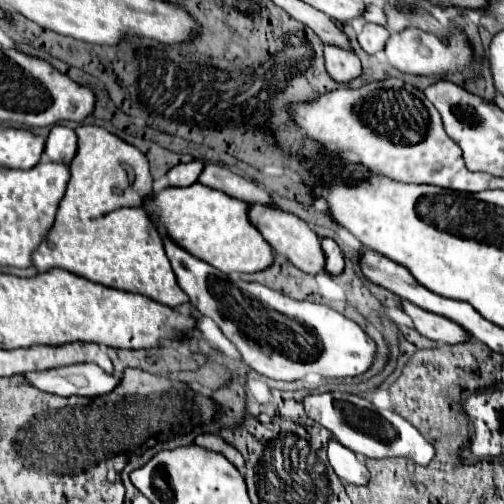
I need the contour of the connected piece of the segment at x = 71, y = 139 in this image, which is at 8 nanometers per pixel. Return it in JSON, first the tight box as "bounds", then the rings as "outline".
{"bounds":[46,125,76,163],"outline":[[[56,125],[52,127],[48,139],[46,139],[46,155],[50,157],[50,161],[54,163],[70,163],[76,155],[76,131],[72,127],[64,127],[64,125]]]}

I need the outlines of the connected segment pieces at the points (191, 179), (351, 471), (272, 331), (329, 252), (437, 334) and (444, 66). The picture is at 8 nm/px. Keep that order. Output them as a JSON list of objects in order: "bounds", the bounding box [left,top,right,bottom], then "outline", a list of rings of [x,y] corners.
[{"bounds":[166,161,204,187],"outline":[[[190,161],[184,165],[172,167],[166,177],[168,177],[172,187],[188,187],[188,185],[194,185],[198,181],[202,169],[204,169],[202,161]]]},{"bounds":[328,441,370,485],"outline":[[[330,441],[328,461],[344,485],[366,485],[370,481],[366,465],[360,463],[356,455],[350,453],[350,449],[340,445],[338,441]]]},{"bounds":[162,233,376,381],"outline":[[[162,233],[162,239],[178,285],[190,297],[190,303],[222,329],[244,361],[258,373],[280,381],[296,381],[308,373],[344,379],[358,377],[372,367],[376,343],[352,319],[328,305],[296,301],[260,283],[234,283],[228,275],[176,245],[166,233]]]},{"bounds":[322,237,344,275],"outline":[[[326,237],[322,241],[322,247],[324,247],[324,253],[326,253],[326,269],[332,275],[340,275],[344,271],[344,255],[342,255],[342,249],[330,237]]]},{"bounds":[402,301,470,345],"outline":[[[408,301],[402,303],[402,309],[406,315],[412,317],[418,333],[422,333],[424,337],[428,337],[436,343],[456,345],[456,343],[470,341],[470,333],[466,329],[462,329],[462,325],[458,325],[456,321],[450,321],[442,315],[430,313],[430,311],[416,307],[414,303],[408,303]]]},{"bounds":[384,29,472,75],"outline":[[[404,29],[400,33],[390,35],[384,51],[386,51],[386,57],[392,67],[396,67],[402,73],[410,73],[410,75],[440,75],[446,71],[462,71],[472,61],[472,51],[470,51],[468,39],[466,39],[464,31],[460,31],[460,29],[450,31],[448,45],[444,45],[432,33],[426,33],[420,29]]]}]

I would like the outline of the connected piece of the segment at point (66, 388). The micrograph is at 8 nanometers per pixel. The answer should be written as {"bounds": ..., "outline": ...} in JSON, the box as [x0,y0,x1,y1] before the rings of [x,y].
{"bounds":[24,363,120,397],"outline":[[[94,363],[72,365],[68,369],[50,369],[50,373],[26,373],[24,377],[34,387],[46,393],[58,393],[62,397],[100,397],[116,389],[120,383],[120,377],[106,373]]]}

